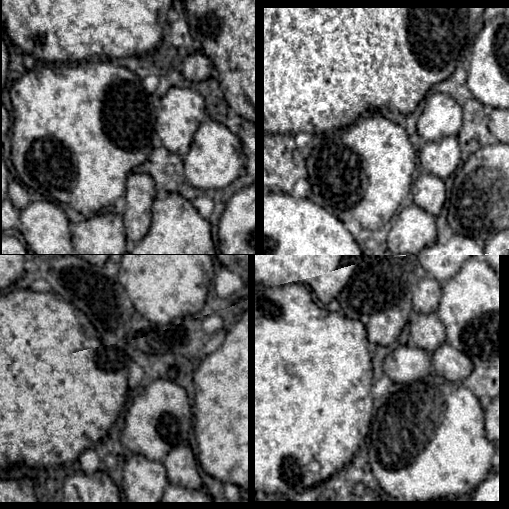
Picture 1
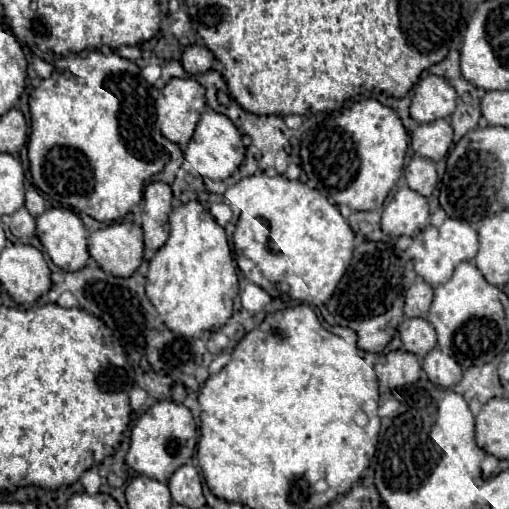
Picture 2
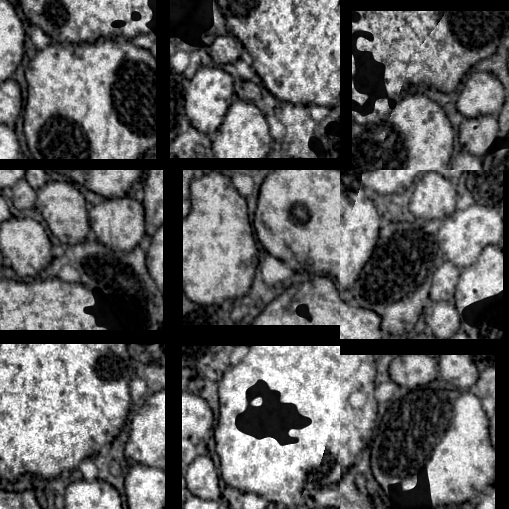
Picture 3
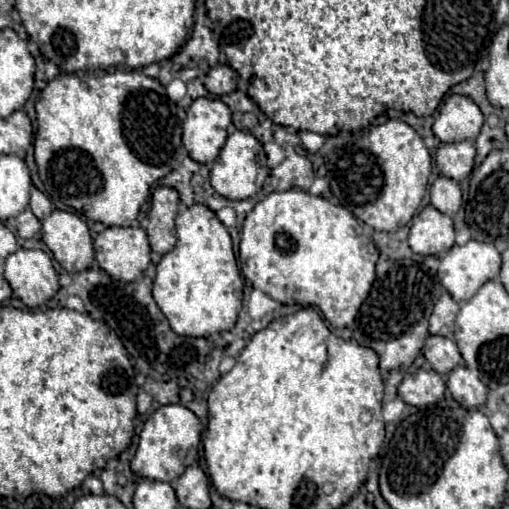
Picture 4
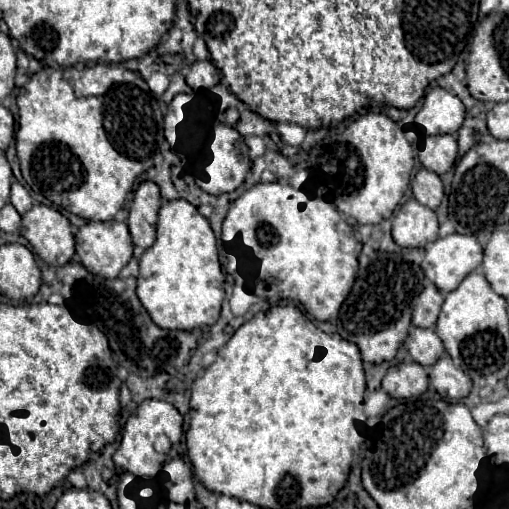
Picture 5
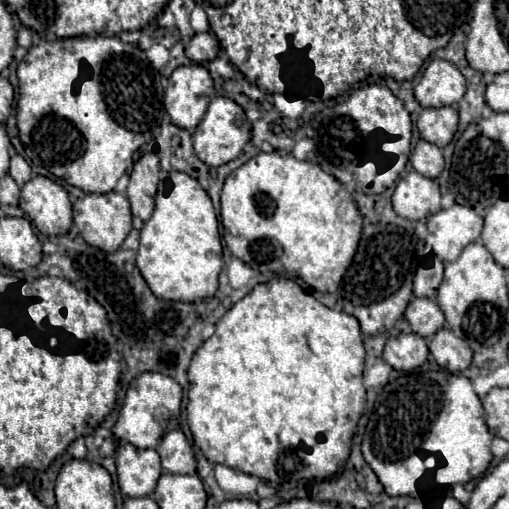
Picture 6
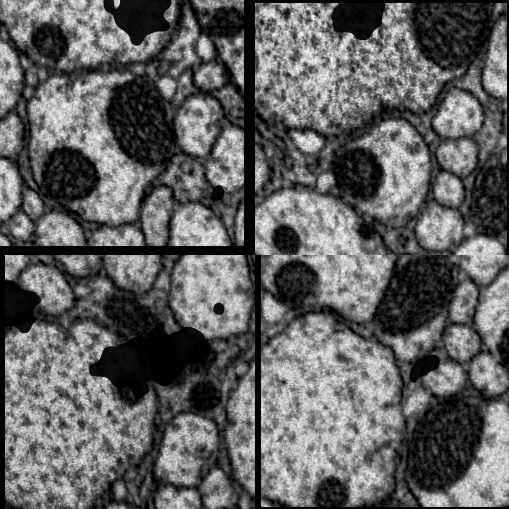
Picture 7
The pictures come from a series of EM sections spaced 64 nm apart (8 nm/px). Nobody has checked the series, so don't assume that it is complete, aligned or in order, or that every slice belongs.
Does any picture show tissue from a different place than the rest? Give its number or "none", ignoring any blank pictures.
none

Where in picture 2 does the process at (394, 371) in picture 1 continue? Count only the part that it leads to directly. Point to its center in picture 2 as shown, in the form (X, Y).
(397, 369)

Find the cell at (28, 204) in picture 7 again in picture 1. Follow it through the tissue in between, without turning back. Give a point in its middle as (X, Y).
(21, 198)

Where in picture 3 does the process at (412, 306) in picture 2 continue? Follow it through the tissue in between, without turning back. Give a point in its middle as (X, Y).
(444, 280)

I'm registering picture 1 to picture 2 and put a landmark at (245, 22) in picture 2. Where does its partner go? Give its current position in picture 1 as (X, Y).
(244, 32)

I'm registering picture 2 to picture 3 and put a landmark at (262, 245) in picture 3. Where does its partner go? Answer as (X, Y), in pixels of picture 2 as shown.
(240, 276)

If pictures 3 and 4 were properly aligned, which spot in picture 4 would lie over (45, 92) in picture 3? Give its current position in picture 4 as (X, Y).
(56, 121)

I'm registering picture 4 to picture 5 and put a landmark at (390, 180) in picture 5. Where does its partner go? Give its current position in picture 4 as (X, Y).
(407, 188)

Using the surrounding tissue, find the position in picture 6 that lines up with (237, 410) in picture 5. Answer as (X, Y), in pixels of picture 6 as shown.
(237, 380)

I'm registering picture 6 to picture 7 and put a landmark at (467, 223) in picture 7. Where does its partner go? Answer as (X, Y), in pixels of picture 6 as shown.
(444, 194)

